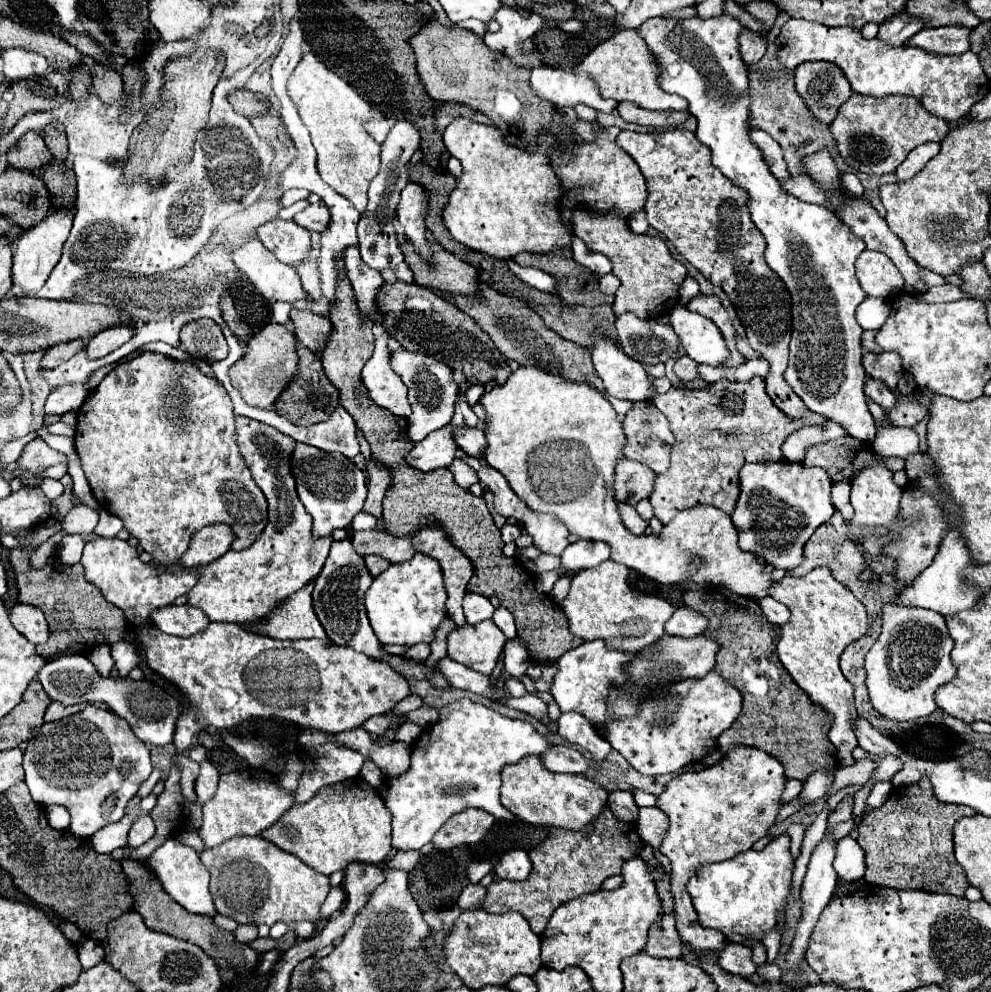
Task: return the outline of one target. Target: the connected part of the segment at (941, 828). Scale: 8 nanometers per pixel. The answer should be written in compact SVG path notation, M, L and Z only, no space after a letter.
M929 779L897 787L887 803L867 813L857 827L857 843L865 851L865 879L879 887L921 889L963 897L969 881L953 853L953 825L963 815L975 815L971 807L949 805L935 799Z

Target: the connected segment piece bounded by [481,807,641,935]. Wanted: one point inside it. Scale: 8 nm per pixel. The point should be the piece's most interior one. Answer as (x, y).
(567, 864)

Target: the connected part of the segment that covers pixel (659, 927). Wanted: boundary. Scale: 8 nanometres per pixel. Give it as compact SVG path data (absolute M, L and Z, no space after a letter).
M665 877L659 887L659 897L663 901L663 919L655 923L649 931L649 941L645 945L645 953L651 957L663 959L681 959L683 957L683 943L679 941L675 919L673 919L673 895L669 887L669 877Z

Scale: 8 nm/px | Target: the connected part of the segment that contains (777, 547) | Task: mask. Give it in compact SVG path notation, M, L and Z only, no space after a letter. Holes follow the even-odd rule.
M747 463L739 473L741 495L731 515L739 531L739 547L753 553L765 565L791 571L803 561L803 545L823 525L835 507L829 501L831 481L821 467L803 467L797 463ZM785 551L785 563L783 563Z

